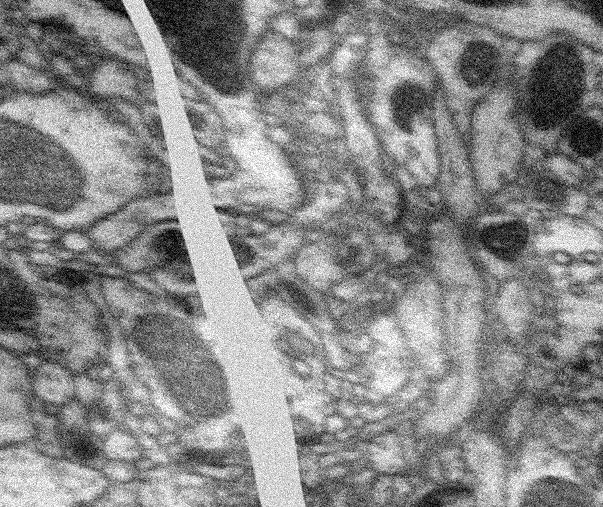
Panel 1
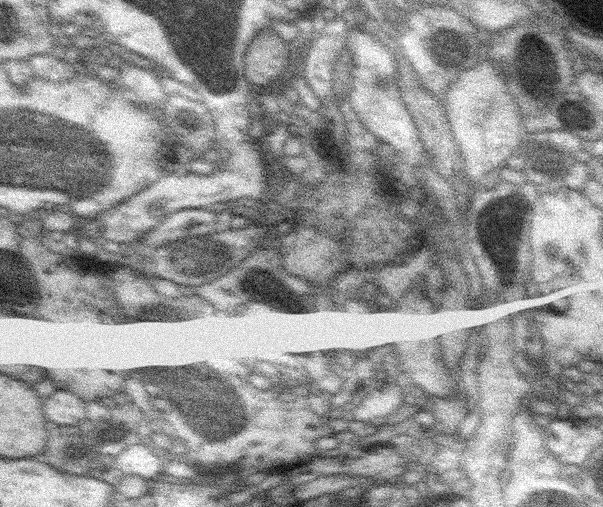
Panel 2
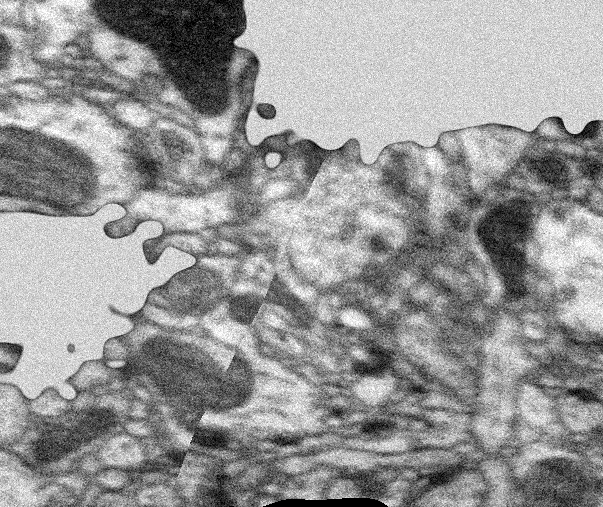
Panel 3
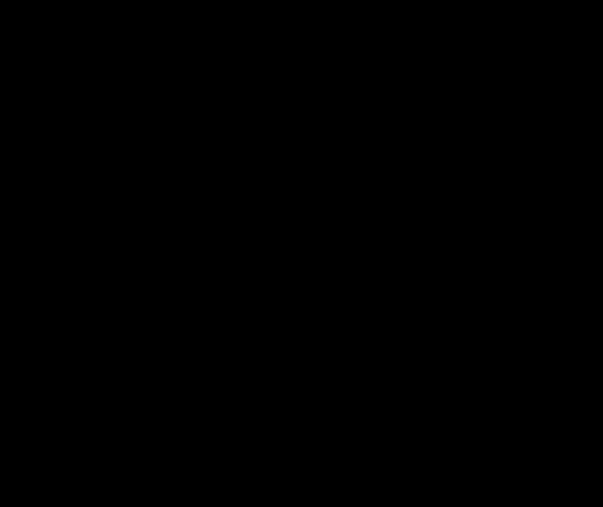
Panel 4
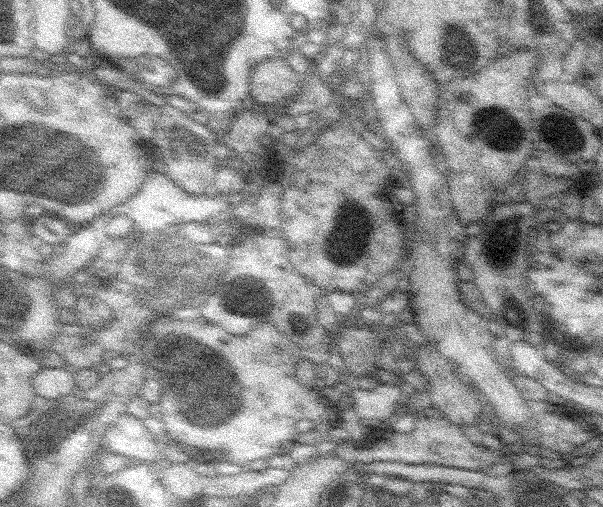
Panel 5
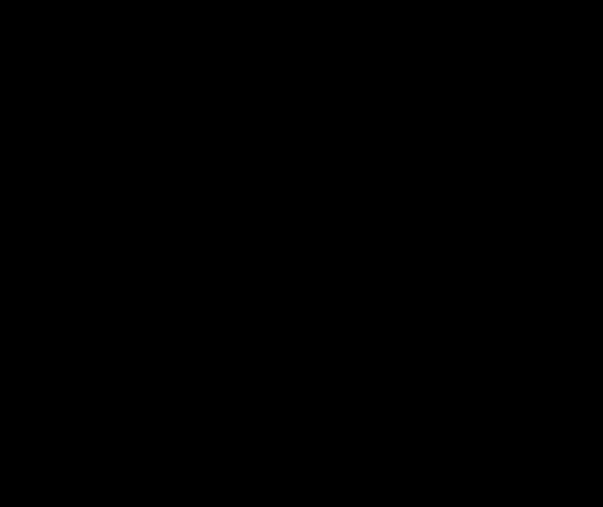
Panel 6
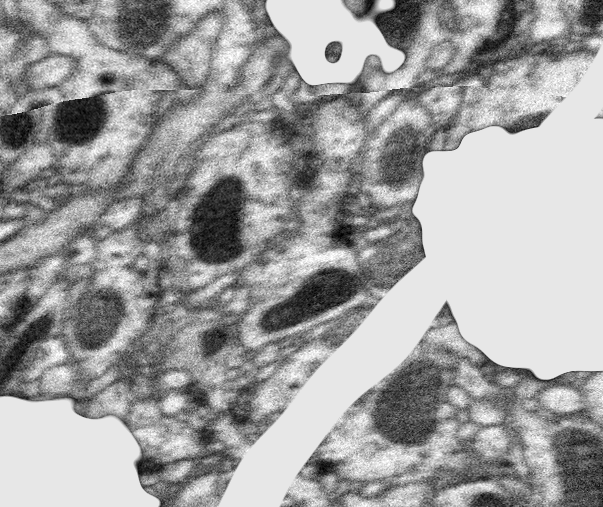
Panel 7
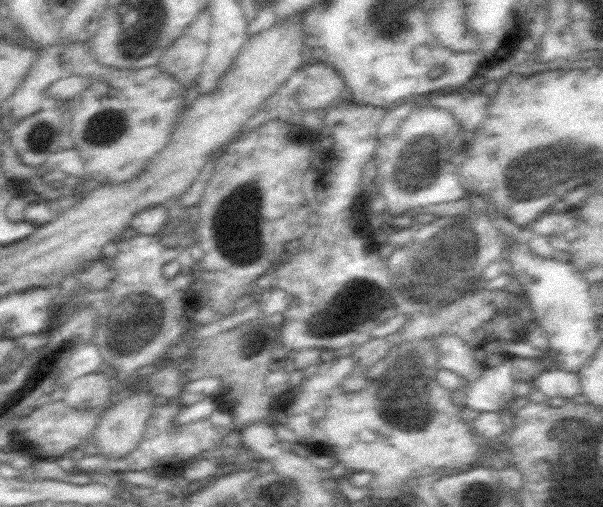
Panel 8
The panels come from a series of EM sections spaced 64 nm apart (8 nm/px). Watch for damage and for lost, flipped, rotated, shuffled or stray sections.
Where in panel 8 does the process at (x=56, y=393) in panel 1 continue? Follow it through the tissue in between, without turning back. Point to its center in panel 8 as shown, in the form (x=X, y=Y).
(x=557, y=384)

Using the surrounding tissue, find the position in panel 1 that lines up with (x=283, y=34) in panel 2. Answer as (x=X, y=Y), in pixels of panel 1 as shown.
(x=300, y=43)

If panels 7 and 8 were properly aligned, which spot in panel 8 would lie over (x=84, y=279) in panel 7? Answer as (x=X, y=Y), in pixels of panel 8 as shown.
(x=116, y=285)

